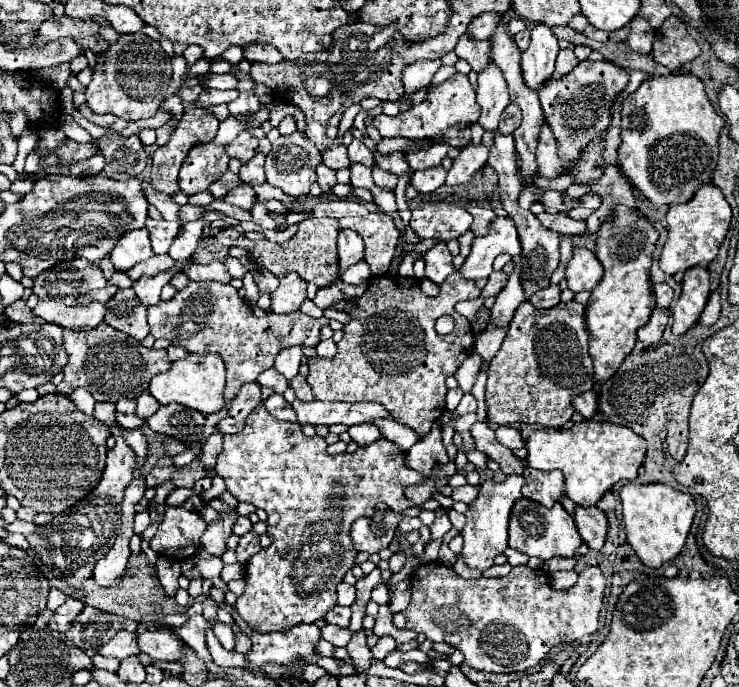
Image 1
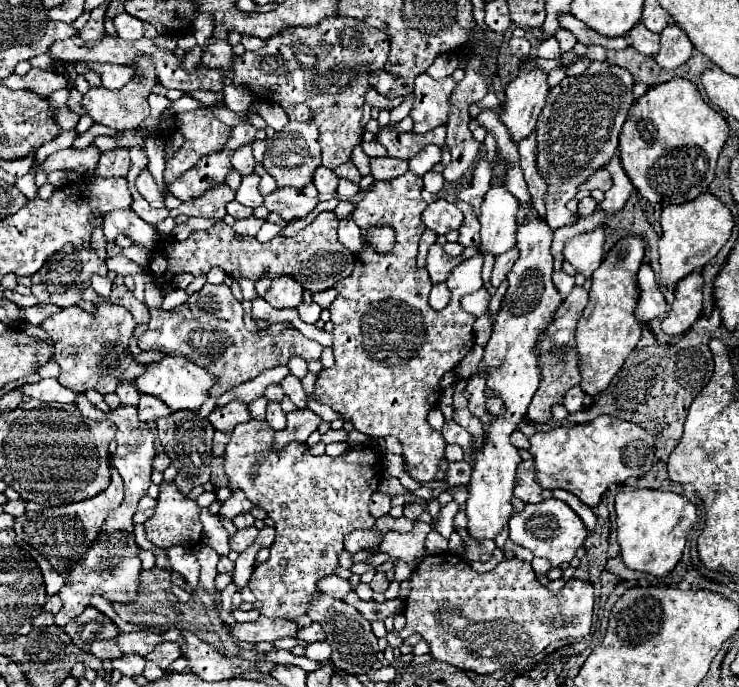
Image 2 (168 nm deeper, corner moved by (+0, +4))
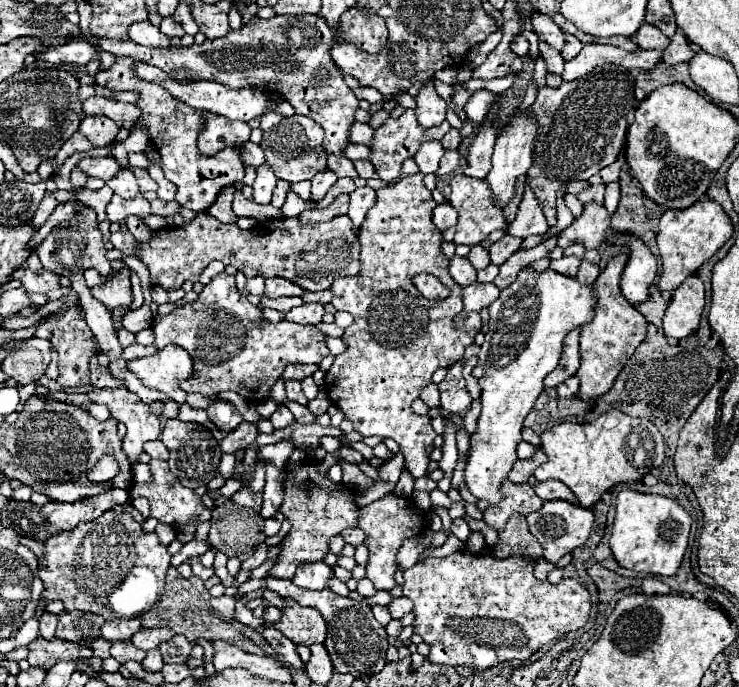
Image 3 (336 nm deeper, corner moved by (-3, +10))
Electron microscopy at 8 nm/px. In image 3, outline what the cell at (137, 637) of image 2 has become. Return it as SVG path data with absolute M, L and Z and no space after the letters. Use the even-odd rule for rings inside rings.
M141 628L137 634L133 634L131 642L141 650L151 650L151 648L159 648L159 644L171 640L173 636L175 632L169 628Z

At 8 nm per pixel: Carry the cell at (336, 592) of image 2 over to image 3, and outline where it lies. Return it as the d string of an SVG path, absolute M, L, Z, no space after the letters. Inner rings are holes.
M319 560L319 562L307 562L301 564L291 578L293 584L299 584L301 588L311 588L311 590L323 590L327 588L327 580L331 576L331 568Z

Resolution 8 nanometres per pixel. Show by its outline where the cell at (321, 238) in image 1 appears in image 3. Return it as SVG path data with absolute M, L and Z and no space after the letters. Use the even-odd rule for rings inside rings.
M201 212L191 222L185 222L181 228L163 228L153 234L147 242L135 242L137 258L149 268L149 284L161 286L165 290L177 290L183 286L183 282L191 280L197 282L203 268L213 262L221 260L223 264L235 266L239 272L243 272L247 278L263 276L263 278L285 278L301 286L309 292L319 292L331 288L333 280L343 276L355 276L359 274L359 238L355 228L351 228L351 220L347 216L337 216L329 222L315 222L315 224L299 224L295 222L289 230L271 230L269 226L263 226L259 222L251 230L241 230L237 224L221 224L211 214Z

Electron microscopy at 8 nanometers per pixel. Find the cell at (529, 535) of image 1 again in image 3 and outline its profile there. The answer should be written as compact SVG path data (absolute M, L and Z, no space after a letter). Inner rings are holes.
M553 500L553 502L545 502L539 512L527 514L527 524L529 524L529 532L535 536L535 540L543 548L543 558L555 564L561 556L585 544L585 540L589 538L591 526L593 526L593 512L579 504L571 504L565 500Z

